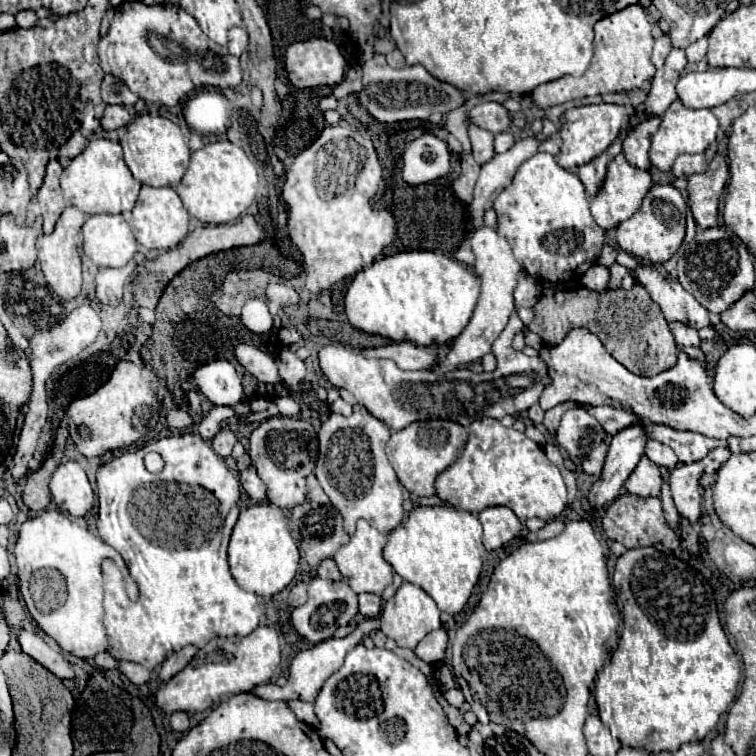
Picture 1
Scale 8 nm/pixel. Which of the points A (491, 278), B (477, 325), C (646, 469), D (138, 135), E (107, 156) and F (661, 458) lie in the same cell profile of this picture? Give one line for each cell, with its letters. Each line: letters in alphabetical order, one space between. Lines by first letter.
A B
C
D
E
F

